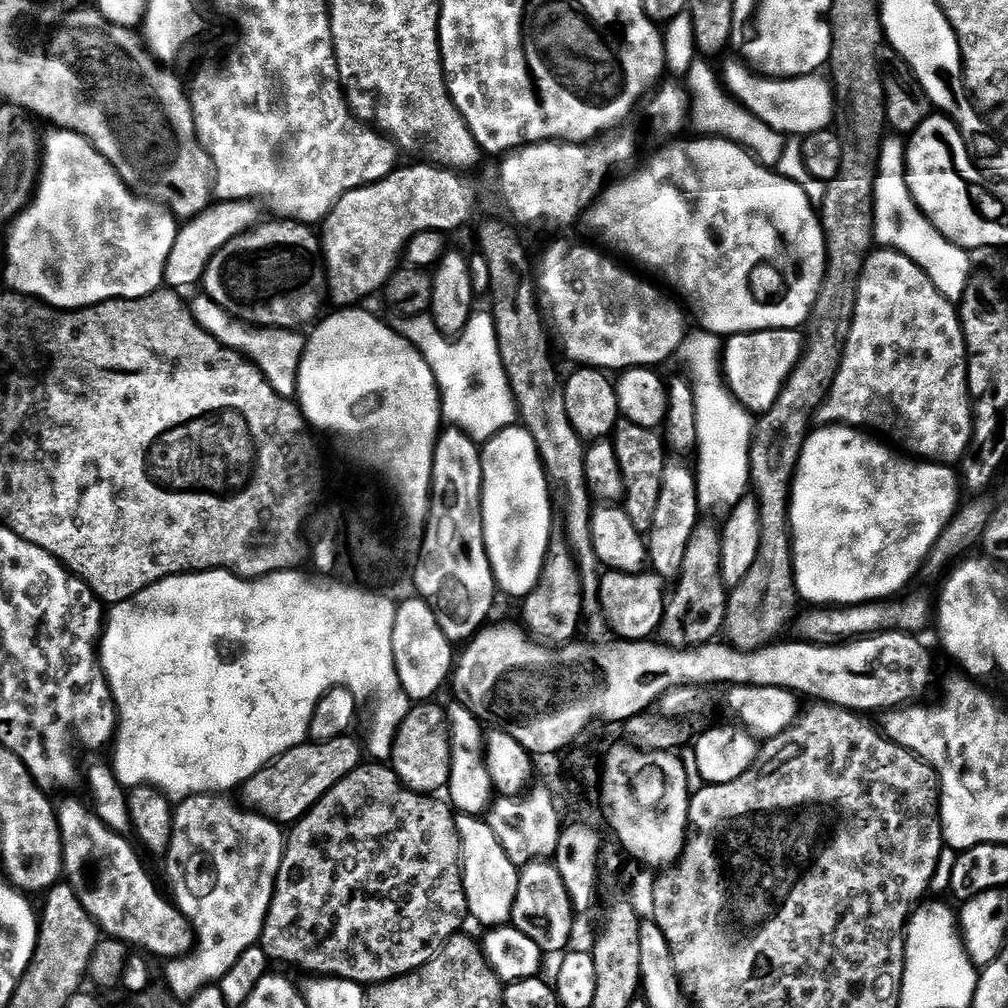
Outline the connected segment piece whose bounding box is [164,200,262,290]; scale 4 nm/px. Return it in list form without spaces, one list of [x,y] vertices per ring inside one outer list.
[[[230,200],[217,203],[201,216],[195,216],[177,231],[174,250],[171,251],[166,270],[164,284],[172,290],[185,290],[201,283],[208,270],[208,263],[225,251],[245,233],[252,232],[261,223],[257,205],[251,200]]]

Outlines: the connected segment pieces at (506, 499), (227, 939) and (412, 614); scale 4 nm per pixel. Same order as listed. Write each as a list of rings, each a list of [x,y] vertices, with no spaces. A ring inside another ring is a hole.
[[[513,426],[502,430],[494,438],[490,438],[483,445],[480,453],[480,461],[482,462],[482,526],[484,527],[484,537],[486,538],[486,550],[490,558],[490,566],[492,573],[496,579],[496,587],[501,593],[504,592],[508,596],[517,596],[523,598],[530,594],[530,590],[534,590],[534,586],[538,586],[538,578],[542,574],[542,566],[544,560],[548,556],[548,546],[552,543],[552,534],[554,525],[552,525],[552,512],[554,516],[554,500],[550,495],[550,485],[548,475],[544,473],[544,464],[540,461],[538,454],[538,446],[534,446],[534,438],[530,438],[530,434],[522,426]]]
[[[224,794],[189,796],[175,805],[172,814],[172,837],[166,857],[168,880],[172,883],[170,896],[181,914],[192,924],[194,947],[188,955],[167,961],[162,976],[164,980],[180,976],[180,988],[192,988],[192,984],[188,984],[188,976],[204,976],[208,986],[215,985],[224,977],[226,970],[230,970],[230,966],[246,954],[246,950],[259,945],[276,889],[278,870],[282,866],[285,829],[228,799],[232,798]]]
[[[413,598],[405,604],[401,603],[396,610],[394,618],[394,662],[398,670],[398,678],[400,686],[406,690],[408,699],[413,702],[428,702],[440,692],[440,687],[444,683],[449,683],[450,677],[454,672],[454,658],[452,662],[453,641],[446,638],[446,634],[442,630],[440,620],[436,616],[436,612],[426,600]]]

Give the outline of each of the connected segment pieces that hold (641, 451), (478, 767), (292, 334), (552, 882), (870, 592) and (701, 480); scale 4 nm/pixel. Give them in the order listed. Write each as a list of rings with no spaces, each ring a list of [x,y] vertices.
[[[621,418],[616,423],[616,431],[611,441],[624,479],[622,507],[630,514],[637,530],[646,534],[654,526],[654,514],[658,511],[658,494],[662,494],[662,478],[666,467],[665,437],[657,429],[634,426],[634,422]]]
[[[453,702],[446,708],[449,734],[450,774],[446,787],[446,796],[457,813],[466,816],[483,817],[494,803],[494,789],[485,760],[485,729],[480,729],[481,717],[478,717],[459,702]]]
[[[200,294],[196,301],[191,301],[190,307],[194,318],[209,334],[218,338],[218,342],[222,342],[230,350],[241,352],[247,360],[251,360],[278,394],[289,398],[296,396],[300,363],[306,343],[305,337],[299,331],[286,328],[253,328],[237,320],[226,309],[218,307],[207,294]]]
[[[538,858],[528,861],[520,872],[518,894],[515,896],[511,923],[530,940],[536,942],[544,954],[563,953],[570,945],[576,913],[572,908],[565,882],[553,861]]]
[[[820,426],[809,431],[806,442],[802,446],[800,461],[796,467],[796,476],[792,480],[792,502],[788,506],[788,527],[792,530],[792,565],[796,575],[796,590],[801,601],[809,600],[812,606],[855,606],[869,602],[884,602],[895,592],[900,592],[913,579],[917,579],[920,565],[930,554],[934,542],[942,534],[942,530],[952,517],[956,515],[961,505],[960,492],[962,484],[957,473],[949,465],[921,462],[909,458],[899,451],[893,450],[887,443],[873,438],[867,431],[847,426]]]
[[[693,331],[684,337],[682,357],[688,363],[696,390],[700,461],[694,464],[701,509],[731,510],[750,492],[750,446],[754,427],[753,413],[741,406],[722,375],[722,340],[712,332]]]

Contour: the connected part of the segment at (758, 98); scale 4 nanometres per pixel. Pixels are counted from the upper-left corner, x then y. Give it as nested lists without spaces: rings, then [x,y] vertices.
[[[743,59],[728,60],[722,70],[722,84],[732,96],[746,110],[752,112],[766,126],[780,132],[785,138],[803,138],[815,132],[826,132],[833,127],[832,119],[838,116],[838,101],[833,85],[823,75],[789,76],[787,78],[773,78],[753,70]]]

